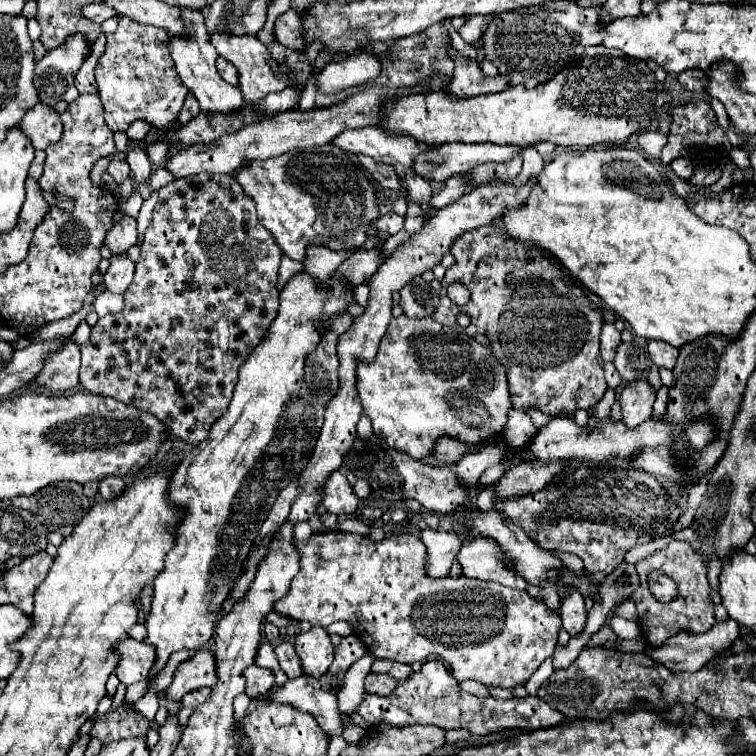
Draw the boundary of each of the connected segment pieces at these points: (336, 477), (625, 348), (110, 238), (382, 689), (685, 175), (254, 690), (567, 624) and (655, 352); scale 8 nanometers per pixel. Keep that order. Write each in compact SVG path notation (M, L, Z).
M333 472L331 480L327 480L327 488L323 488L323 500L321 504L327 508L331 514L351 514L357 510L359 498L355 496L351 484L347 482L345 474Z
M623 342L617 348L617 356L615 356L613 364L625 382L643 380L647 376L647 370L649 370L647 352L637 342Z
M123 216L117 224L113 224L105 238L105 246L113 254L125 254L135 242L137 242L137 222L131 216Z
M367 674L365 692L377 696L389 696L397 686L397 680L391 674Z
M675 158L671 164L671 170L679 176L679 178L683 178L683 180L691 180L691 176L693 176L693 164L691 164L691 160L689 158Z
M255 664L247 666L245 672L245 694L249 698L255 698L255 696L261 696L261 694L267 694L271 690L271 686L275 684L275 676L269 668L259 668Z
M571 592L571 596L561 600L561 620L569 636L581 634L585 630L587 614L583 606L583 596L579 596L579 592Z
M651 340L649 346L647 346L647 350L649 350L649 358L651 358L651 362L653 362L655 366L673 370L673 366L675 366L675 362L677 362L677 354L679 354L677 348L673 348L673 346L667 344L667 342Z

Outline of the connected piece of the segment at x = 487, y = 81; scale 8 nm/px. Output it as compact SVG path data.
M453 46L447 48L451 52L451 60L455 62L455 74L449 84L451 96L459 98L471 98L481 94L493 94L503 92L503 88L509 88L509 78L497 74L495 78L489 78L481 72L475 60L467 60L463 54L459 54Z

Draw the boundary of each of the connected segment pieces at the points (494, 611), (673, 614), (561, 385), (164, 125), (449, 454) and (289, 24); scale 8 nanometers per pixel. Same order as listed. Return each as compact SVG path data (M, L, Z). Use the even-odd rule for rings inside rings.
M335 530L335 532L317 532L317 534L311 534L307 540L295 540L295 546L299 550L299 574L295 574L295 578L291 580L291 586L287 590L287 594L277 600L273 604L273 610L279 612L281 616L287 616L291 620L307 620L311 622L313 626L329 626L337 620L345 620L351 624L353 628L353 634L359 636L359 640L363 640L363 644L367 646L367 650L373 654L373 658L381 658L381 660L391 660L391 662L401 662L401 664L415 664L415 662L425 662L429 654L439 654L443 656L443 660L447 660L449 668L451 668L451 674L455 676L457 682L463 682L463 680L477 680L489 688L515 688L515 686L521 686L525 684L531 674L539 668L539 664L545 660L545 658L551 658L553 656L553 650L555 650L555 644L557 644L557 632L561 628L559 624L559 616L549 612L545 602L537 602L533 600L527 592L519 592L519 590L513 590L513 588L505 588L501 584L495 584L495 582L481 582L481 580L469 580L465 576L461 578L429 578L427 572L425 572L425 546L423 542L413 536L413 534L393 534L391 538L385 538L381 542L375 542L371 540L369 536L361 536L361 534L347 534L347 532L341 532L341 530Z
M671 540L665 548L657 550L653 556L647 556L635 564L635 570L641 578L641 586L631 594L631 600L637 606L639 612L639 624L643 628L643 636L647 638L647 644L663 644L667 636L677 634L679 630L691 630L691 632L705 632L715 624L715 610L713 610L713 600L711 600L711 588L707 582L707 568L703 566L699 554L685 542ZM651 570L661 570L667 576L671 576L677 586L679 586L679 596L663 604L655 600L649 592L647 586L647 574Z
M489 224L483 228L477 228L473 232L467 232L461 236L453 248L451 254L455 256L455 264L447 268L441 288L441 302L435 310L433 318L445 326L455 328L455 316L461 312L461 306L453 304L447 296L447 286L453 282L461 282L471 292L471 300L463 306L463 312L471 318L471 330L473 334L485 334L491 340L493 354L501 358L501 364L507 368L509 378L509 392L513 408L527 410L527 408L539 408L543 414L557 416L557 414L573 414L575 410L591 408L597 404L605 390L605 376L601 368L599 358L599 334L603 326L603 310L593 306L589 298L585 296L585 290L571 280L571 276L557 266L543 248L519 242L511 238L505 228Z
M123 16L119 18L117 32L107 36L107 48L97 62L95 78L105 108L105 122L113 132L125 132L135 120L143 120L161 132L177 128L187 88L175 72L167 40L165 30L137 24Z
M441 438L437 444L435 444L435 460L437 462L445 462L445 464L455 464L459 462L467 452L473 452L477 450L481 444L477 446L469 446L469 444L461 444L459 440L451 440L451 438Z
M287 10L285 14L281 14L281 16L275 20L275 34L277 34L279 42L285 44L287 48L295 50L295 52L303 52L303 50L305 50L301 32L303 32L301 18L299 18L299 14L293 12L293 10Z

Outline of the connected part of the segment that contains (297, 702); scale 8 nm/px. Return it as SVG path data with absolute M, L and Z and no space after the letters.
M299 676L281 684L273 694L267 698L269 702L291 704L301 712L309 712L315 716L323 732L327 736L341 736L341 714L337 710L337 696L321 690L319 680L311 676Z

